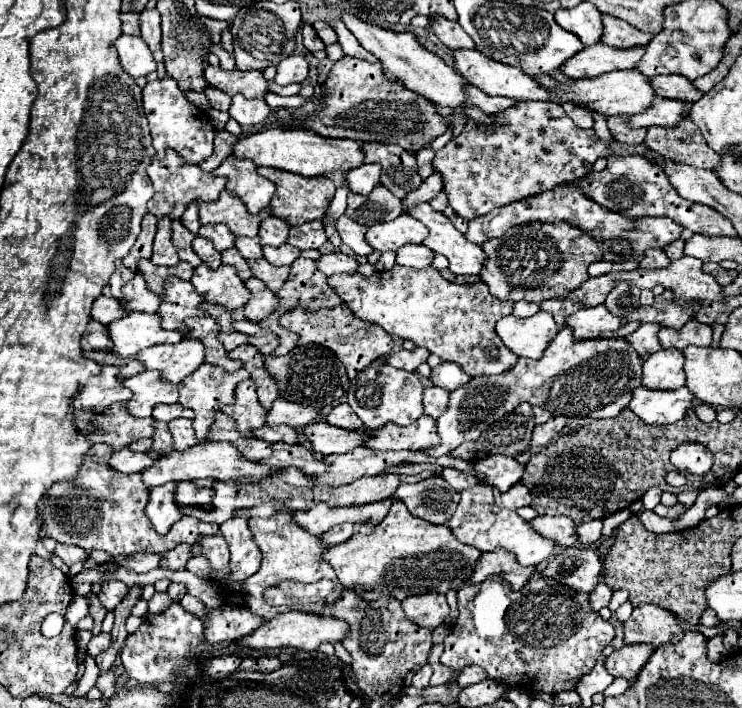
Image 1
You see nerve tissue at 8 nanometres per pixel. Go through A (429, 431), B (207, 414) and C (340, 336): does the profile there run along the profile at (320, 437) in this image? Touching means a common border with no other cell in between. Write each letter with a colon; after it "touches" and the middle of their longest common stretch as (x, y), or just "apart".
A: touches (366, 437)
B: apart
C: apart

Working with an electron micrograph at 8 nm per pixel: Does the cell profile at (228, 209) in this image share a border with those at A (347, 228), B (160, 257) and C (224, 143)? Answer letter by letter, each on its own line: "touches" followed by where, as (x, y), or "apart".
A: apart
B: apart
C: apart

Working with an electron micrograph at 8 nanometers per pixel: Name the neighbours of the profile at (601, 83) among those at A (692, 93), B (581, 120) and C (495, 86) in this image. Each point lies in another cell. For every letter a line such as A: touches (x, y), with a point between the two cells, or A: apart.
A: touches (652, 86)
B: touches (575, 104)
C: touches (546, 88)

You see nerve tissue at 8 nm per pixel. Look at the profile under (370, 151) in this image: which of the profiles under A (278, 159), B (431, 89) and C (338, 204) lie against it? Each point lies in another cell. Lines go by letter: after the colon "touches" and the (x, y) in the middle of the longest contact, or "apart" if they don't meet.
A: touches (362, 152)
B: apart
C: apart

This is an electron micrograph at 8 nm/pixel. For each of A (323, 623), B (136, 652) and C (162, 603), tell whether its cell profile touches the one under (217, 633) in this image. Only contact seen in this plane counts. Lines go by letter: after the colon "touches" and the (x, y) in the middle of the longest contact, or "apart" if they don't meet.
A: touches (252, 631)
B: touches (203, 633)
C: apart

